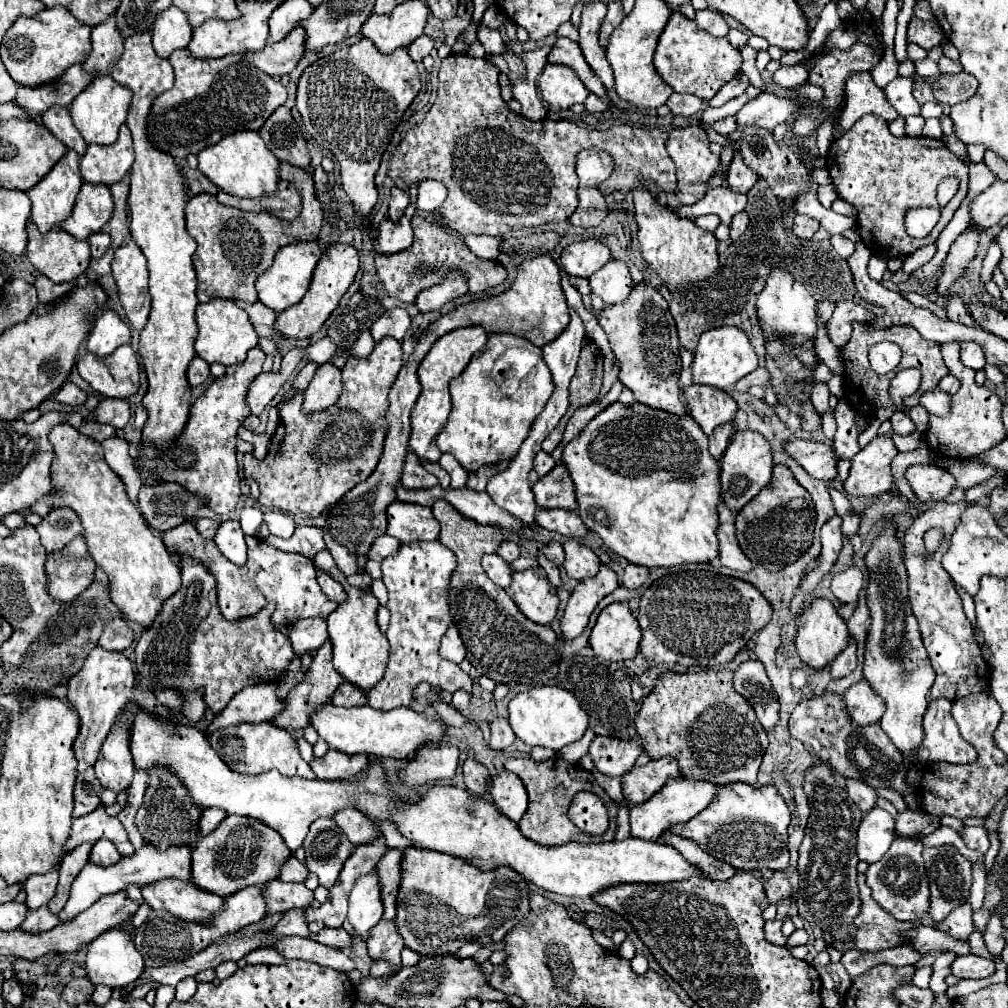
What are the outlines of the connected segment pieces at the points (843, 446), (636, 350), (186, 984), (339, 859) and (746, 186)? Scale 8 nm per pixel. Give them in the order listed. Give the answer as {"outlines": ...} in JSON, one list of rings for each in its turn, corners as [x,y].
{"outlines":[[[[839,397],[839,403],[835,407],[835,419],[837,419],[837,433],[833,437],[833,447],[839,459],[853,458],[859,451],[857,445],[857,427],[855,427],[855,409],[849,409],[849,403],[845,397]]],[[[639,283],[623,303],[605,307],[597,321],[607,333],[611,351],[621,365],[619,381],[635,393],[635,399],[655,409],[685,415],[687,409],[681,401],[681,389],[677,387],[681,373],[677,329],[661,293],[647,283]]],[[[187,977],[182,981],[182,986],[176,987],[175,999],[187,1001],[196,993],[198,983],[194,977]]],[[[329,817],[313,821],[303,847],[307,853],[307,869],[315,873],[319,885],[327,889],[335,885],[343,863],[355,849],[339,825]]],[[[735,151],[735,157],[729,165],[729,171],[727,171],[727,185],[729,189],[735,189],[735,193],[749,193],[749,189],[755,185],[757,181],[757,173],[753,173],[741,159],[739,151]]]]}

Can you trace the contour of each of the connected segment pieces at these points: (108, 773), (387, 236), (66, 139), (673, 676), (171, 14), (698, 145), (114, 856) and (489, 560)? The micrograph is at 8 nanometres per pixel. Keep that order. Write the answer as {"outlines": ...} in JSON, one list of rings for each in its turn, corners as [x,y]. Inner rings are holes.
{"outlines":[[[[129,701],[121,715],[117,715],[101,751],[99,759],[95,763],[95,775],[97,779],[115,793],[121,793],[129,781],[133,779],[133,757],[129,753],[129,737],[131,737],[131,725],[133,717],[137,713],[137,703]]],[[[414,202],[405,209],[405,213],[401,215],[399,221],[385,219],[379,225],[377,245],[375,245],[377,253],[385,253],[385,255],[399,253],[399,251],[405,251],[413,245],[413,229],[411,229],[409,221],[415,215],[416,210],[417,204]]],[[[55,105],[51,107],[45,115],[43,115],[43,125],[63,143],[67,145],[69,149],[77,151],[77,155],[85,155],[85,149],[87,149],[87,143],[83,141],[83,137],[79,135],[79,131],[75,129],[73,121],[71,121],[71,115],[67,109]]],[[[719,669],[719,671],[699,671],[699,673],[663,673],[635,715],[635,729],[641,737],[643,749],[649,753],[651,759],[661,757],[675,757],[683,777],[709,781],[713,785],[727,785],[727,783],[757,783],[757,771],[761,765],[761,757],[767,745],[767,733],[763,725],[757,721],[753,707],[733,689],[733,671]]],[[[169,7],[161,13],[157,13],[155,23],[151,27],[153,47],[155,53],[161,59],[167,59],[173,51],[187,47],[191,41],[191,25],[187,21],[187,15],[179,11],[177,7]]],[[[689,125],[689,127],[673,129],[671,135],[669,135],[669,141],[667,141],[667,151],[669,151],[669,157],[673,159],[673,163],[677,167],[677,177],[679,177],[679,191],[675,193],[677,199],[683,205],[697,203],[705,195],[709,177],[719,167],[719,155],[711,153],[705,129],[701,125]]],[[[99,839],[99,841],[93,845],[89,857],[89,861],[104,867],[115,865],[119,859],[121,859],[121,855],[119,855],[117,847],[115,847],[111,841],[107,841],[107,839]]],[[[497,553],[485,555],[481,559],[481,565],[483,565],[485,573],[489,575],[489,579],[493,579],[493,583],[497,587],[503,587],[503,589],[509,587],[509,583],[511,583],[511,569],[509,569],[509,565]]]]}

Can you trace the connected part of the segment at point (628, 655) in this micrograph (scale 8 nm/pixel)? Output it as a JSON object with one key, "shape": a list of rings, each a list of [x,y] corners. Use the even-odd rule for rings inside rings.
{"shape":[[[627,603],[607,605],[591,631],[589,645],[597,657],[607,661],[633,659],[639,651],[641,629]]]}

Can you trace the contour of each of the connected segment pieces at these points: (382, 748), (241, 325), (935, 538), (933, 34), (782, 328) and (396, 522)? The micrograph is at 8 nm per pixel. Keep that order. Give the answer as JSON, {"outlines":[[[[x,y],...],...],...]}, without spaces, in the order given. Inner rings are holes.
{"outlines":[[[[325,705],[319,713],[311,717],[311,725],[317,729],[319,737],[329,743],[331,749],[341,753],[365,753],[377,757],[393,757],[393,759],[411,759],[417,749],[429,743],[437,743],[445,735],[445,725],[427,717],[423,713],[413,711],[411,707],[397,707],[391,711],[377,711],[371,705],[365,707],[335,707]]],[[[213,299],[207,303],[199,303],[195,309],[195,321],[199,327],[199,335],[195,339],[195,353],[207,363],[221,363],[225,367],[243,363],[247,351],[257,345],[257,333],[249,323],[249,317],[231,299]]],[[[931,529],[931,531],[925,535],[925,545],[927,545],[929,555],[935,553],[935,549],[937,549],[939,543],[941,543],[941,539],[943,539],[943,531],[941,531],[941,529]]],[[[911,19],[909,23],[909,31],[907,31],[907,41],[915,43],[923,49],[931,49],[941,45],[943,41],[943,29],[937,25],[937,21],[919,21],[919,19]]],[[[775,267],[771,269],[767,281],[765,281],[765,289],[757,295],[757,315],[759,315],[759,323],[761,327],[767,331],[769,339],[775,337],[785,337],[791,335],[791,345],[793,351],[799,355],[801,361],[805,361],[805,365],[813,365],[815,363],[815,355],[811,351],[801,351],[799,345],[809,339],[815,337],[817,333],[817,313],[815,313],[815,305],[817,301],[813,299],[813,295],[793,279],[793,275],[789,275],[785,269]]],[[[393,501],[387,509],[387,533],[401,543],[433,541],[439,537],[439,523],[431,513],[431,507]]]]}

